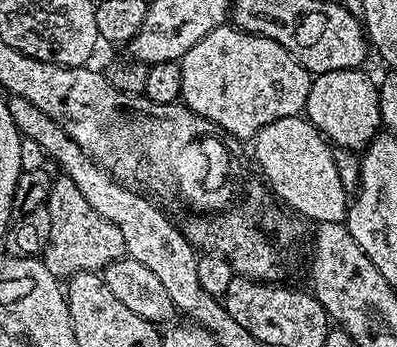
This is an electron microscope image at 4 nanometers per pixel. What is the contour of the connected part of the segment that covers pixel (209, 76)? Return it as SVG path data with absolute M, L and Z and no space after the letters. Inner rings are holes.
M231 24L218 27L206 35L179 60L182 67L183 104L191 113L204 117L217 130L225 129L240 141L251 142L267 124L305 112L313 80L286 47L274 39L243 33Z

